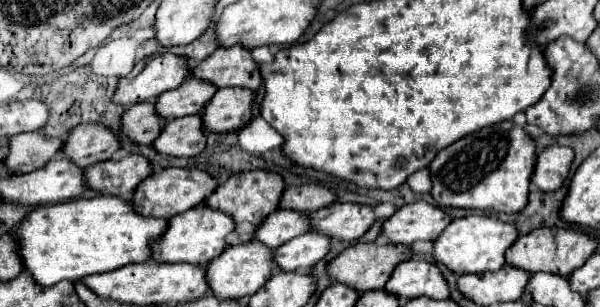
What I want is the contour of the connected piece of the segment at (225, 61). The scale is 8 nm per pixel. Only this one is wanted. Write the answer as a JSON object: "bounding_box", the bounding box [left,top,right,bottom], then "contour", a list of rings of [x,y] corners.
{"bounding_box":[190,45,262,91],"contour":[[[240,45],[228,49],[218,47],[210,57],[190,69],[190,77],[208,81],[218,89],[244,87],[256,91],[262,83],[258,65],[250,59],[250,53]]]}

